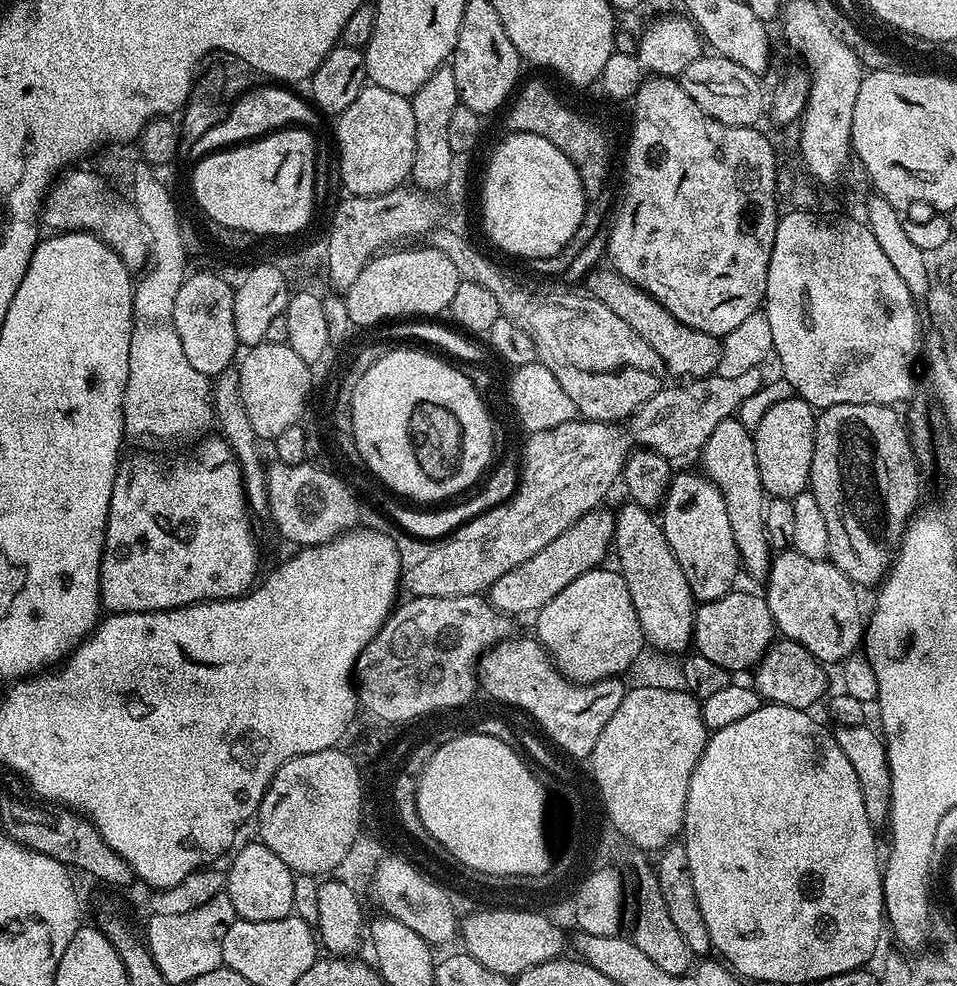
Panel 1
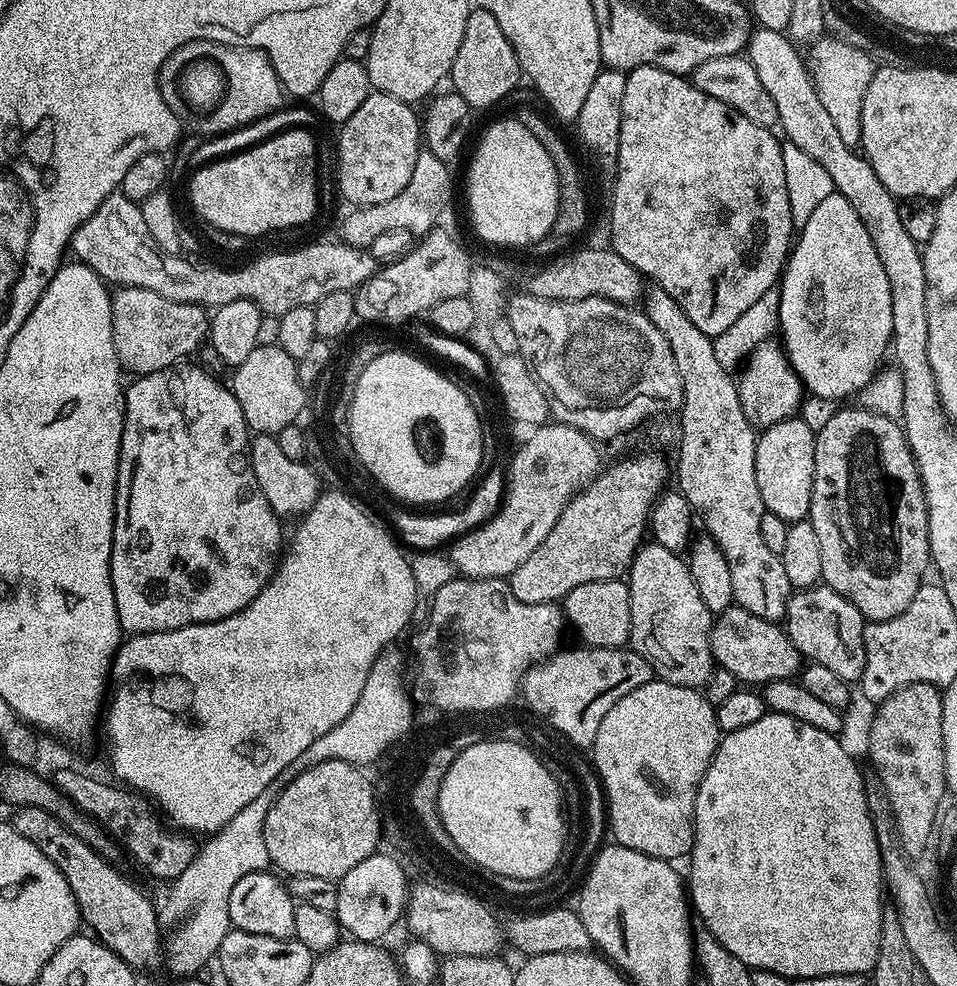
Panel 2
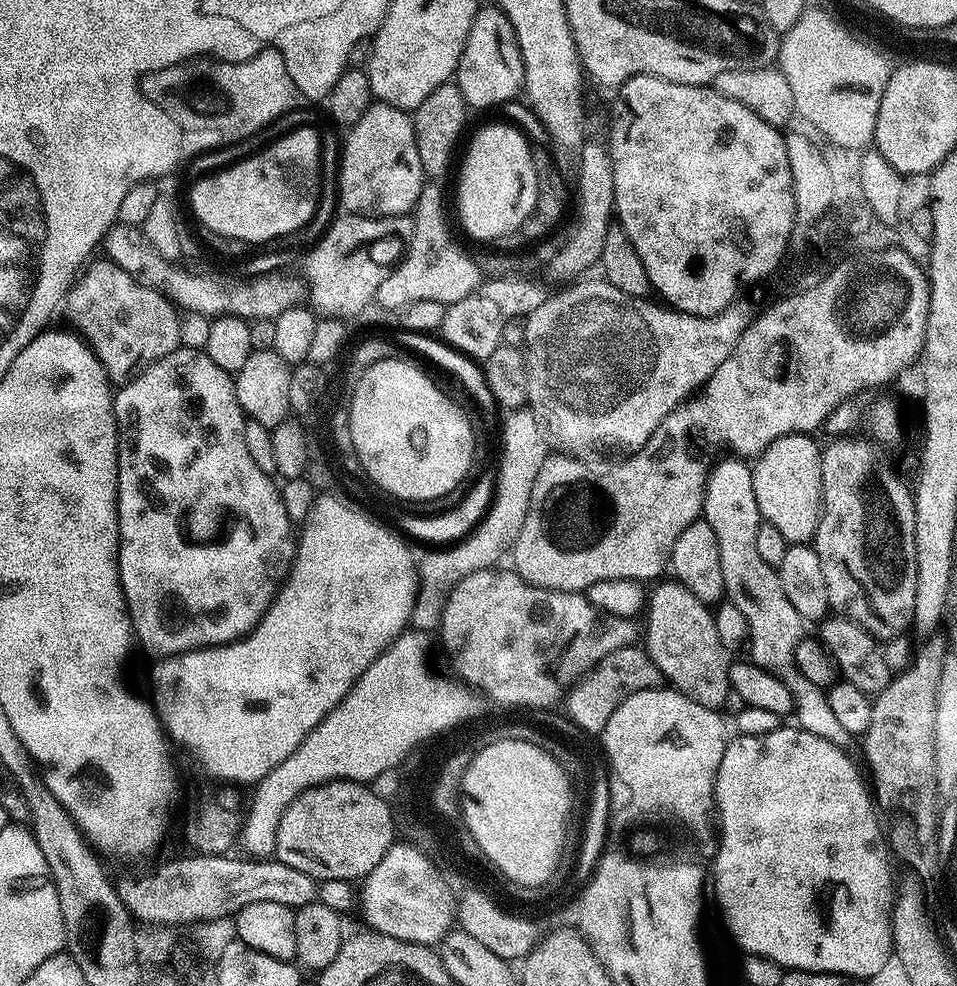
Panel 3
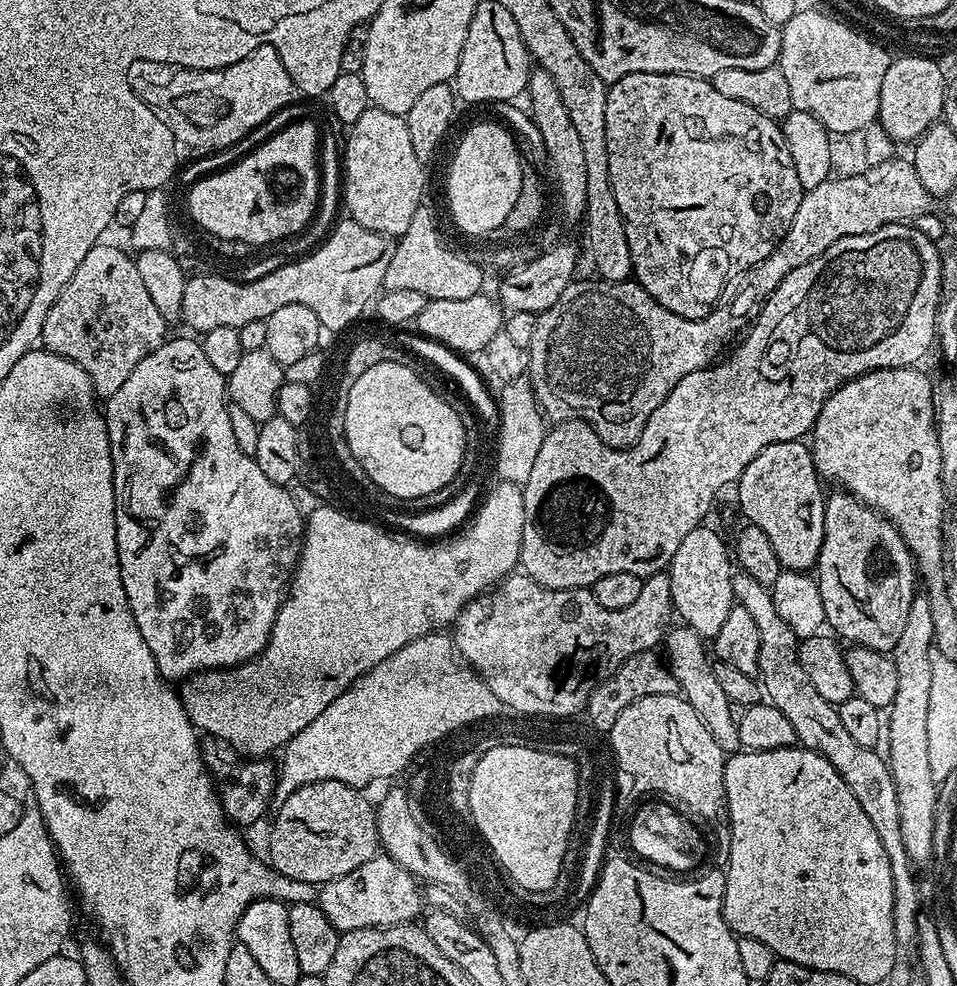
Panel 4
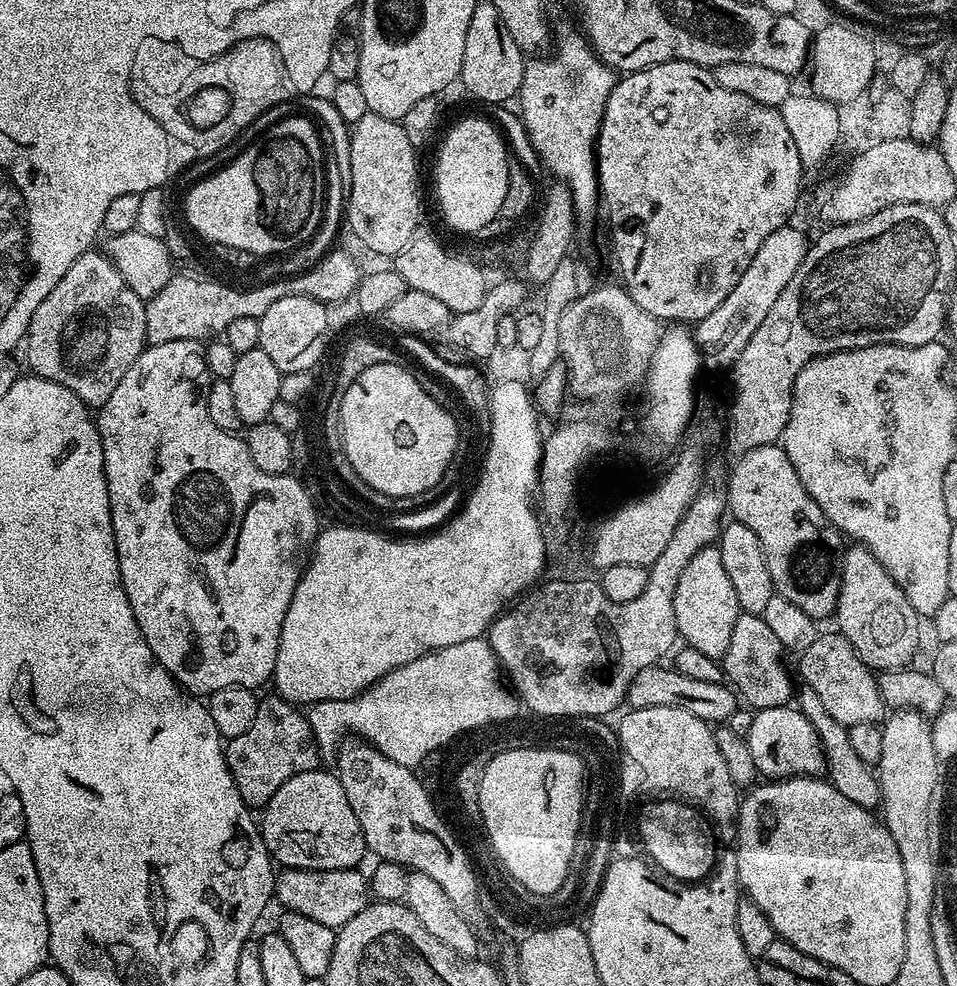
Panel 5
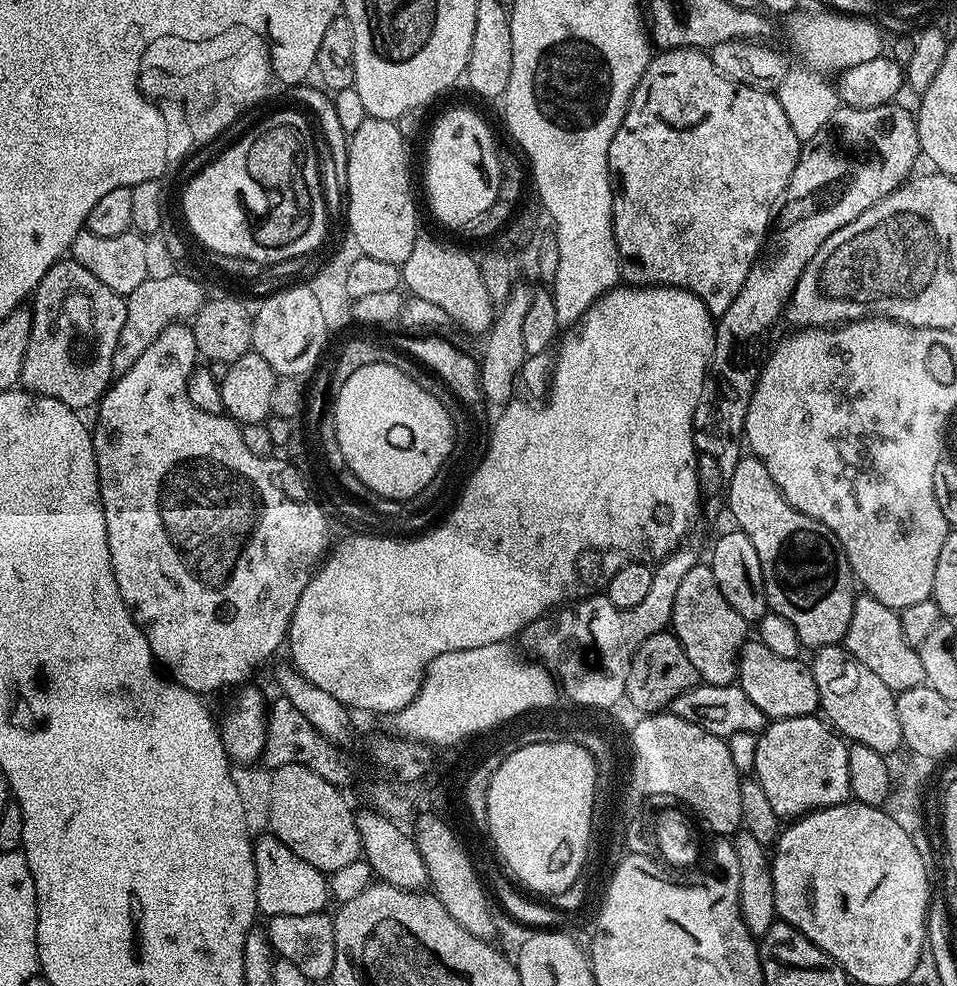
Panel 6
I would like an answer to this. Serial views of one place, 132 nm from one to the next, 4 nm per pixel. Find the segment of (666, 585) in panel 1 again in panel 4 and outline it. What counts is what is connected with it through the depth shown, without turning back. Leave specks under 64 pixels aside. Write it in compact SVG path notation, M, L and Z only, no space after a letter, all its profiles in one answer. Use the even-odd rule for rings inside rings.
M687 626L673 627L667 633L666 645L668 644L668 656L666 652L666 663L672 669L674 678L680 683L680 692L684 699L694 706L694 714L706 722L706 730L714 734L714 742L722 746L725 754L735 754L741 751L740 726L734 722L730 714L730 698L722 691L722 682L718 682L713 657L710 648L706 645L705 637L699 636L694 629Z

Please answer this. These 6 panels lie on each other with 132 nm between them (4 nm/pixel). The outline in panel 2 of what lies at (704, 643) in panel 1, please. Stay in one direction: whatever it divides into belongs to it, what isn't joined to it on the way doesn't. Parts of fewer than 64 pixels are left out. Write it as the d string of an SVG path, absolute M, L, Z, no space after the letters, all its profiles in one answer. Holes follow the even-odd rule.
M739 606L727 608L713 619L710 646L713 661L719 667L730 670L730 674L734 674L734 678L744 686L763 686L775 680L790 680L802 668L799 650L777 621L758 618L758 614L750 614L750 610Z

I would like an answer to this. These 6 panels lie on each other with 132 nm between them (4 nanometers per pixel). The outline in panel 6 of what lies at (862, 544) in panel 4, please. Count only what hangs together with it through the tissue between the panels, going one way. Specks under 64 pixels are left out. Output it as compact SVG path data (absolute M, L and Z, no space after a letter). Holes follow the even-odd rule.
M867 594L857 595L854 610L850 614L850 626L842 641L850 655L858 658L894 693L902 693L924 683L922 658L919 651L906 642L902 634L902 622L899 611L890 606L882 606L878 598Z

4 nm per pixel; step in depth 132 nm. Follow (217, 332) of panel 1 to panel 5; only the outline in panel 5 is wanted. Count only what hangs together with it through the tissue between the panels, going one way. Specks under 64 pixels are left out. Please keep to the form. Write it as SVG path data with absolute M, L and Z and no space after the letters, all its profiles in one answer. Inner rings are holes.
M89 250L74 258L74 266L66 270L62 282L46 294L48 302L60 300L74 300L74 306L78 308L68 308L64 312L54 312L58 316L72 316L78 312L78 326L82 322L90 322L88 326L100 334L86 332L88 342L74 342L68 340L68 344L58 344L52 350L42 348L38 344L26 344L26 354L28 354L28 364L33 373L50 382L58 382L58 386L66 386L66 390L74 390L83 404L87 404L89 409L98 410L114 394L114 386L122 382L122 377L126 375L126 370L134 366L134 362L142 355L146 347L146 310L145 301L141 300L138 294L126 284L122 275L115 268L103 251ZM92 286L116 286L110 288L110 298L106 298L106 292L96 292ZM56 294L62 294L56 298ZM74 296L74 298L66 298ZM78 296L78 298L76 298ZM82 296L82 298L80 298ZM92 296L92 298L90 298ZM96 296L96 298L94 298ZM82 300L82 302L80 302ZM100 326L100 328L96 328Z

